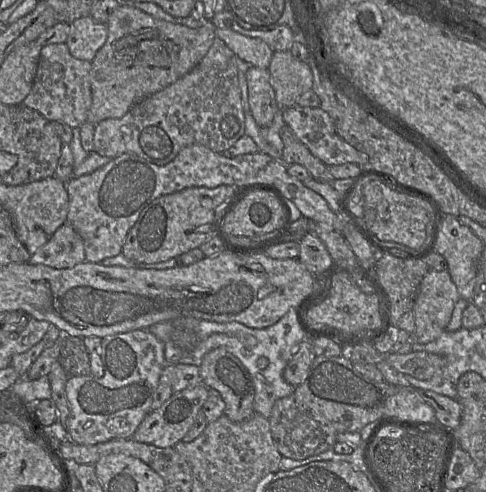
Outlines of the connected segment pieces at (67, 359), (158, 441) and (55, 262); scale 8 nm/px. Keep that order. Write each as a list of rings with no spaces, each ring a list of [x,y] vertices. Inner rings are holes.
[[[65,335],[58,362],[67,378],[91,375],[90,359],[83,338]]]
[[[204,384],[173,393],[158,409],[150,411],[140,423],[132,439],[160,448],[173,447],[182,440],[194,424],[208,397],[209,389]]]
[[[68,225],[60,226],[49,240],[30,257],[32,265],[69,269],[85,261],[83,241]]]

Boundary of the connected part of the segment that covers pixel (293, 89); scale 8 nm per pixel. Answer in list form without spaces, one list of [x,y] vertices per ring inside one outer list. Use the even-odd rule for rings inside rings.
[[[289,50],[275,51],[268,71],[280,108],[297,104],[298,98],[313,86],[313,74],[309,64],[294,58]]]

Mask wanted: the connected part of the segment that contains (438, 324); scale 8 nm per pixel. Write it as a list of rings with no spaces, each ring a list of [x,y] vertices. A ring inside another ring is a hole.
[[[429,270],[413,304],[414,342],[427,344],[447,328],[460,295],[448,271]]]

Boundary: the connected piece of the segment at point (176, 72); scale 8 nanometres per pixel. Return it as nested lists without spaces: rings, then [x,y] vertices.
[[[121,3],[110,15],[107,23],[107,40],[91,62],[90,85],[92,104],[87,120],[93,125],[108,118],[120,118],[143,98],[172,84],[191,71],[209,51],[215,37],[216,27],[210,20],[202,19],[202,25],[190,28],[157,19],[133,6]]]

